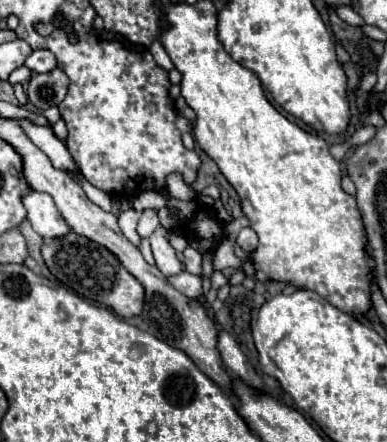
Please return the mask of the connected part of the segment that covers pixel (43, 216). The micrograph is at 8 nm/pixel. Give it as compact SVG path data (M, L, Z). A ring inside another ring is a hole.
M29 190L27 194L23 194L21 202L23 202L25 210L27 210L29 224L43 238L65 236L69 232L69 226L65 224L63 216L59 214L59 210L57 210L57 206L55 206L55 202L51 200L49 194Z

